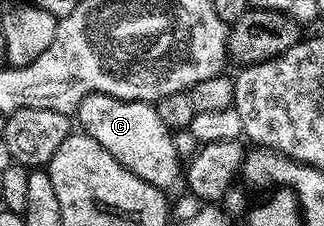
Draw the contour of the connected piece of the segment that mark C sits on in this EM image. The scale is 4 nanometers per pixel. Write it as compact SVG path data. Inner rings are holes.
M100 92L87 96L79 104L77 124L89 138L101 142L121 166L137 174L145 182L164 190L171 190L181 180L181 160L175 149L172 129L157 118L157 108L141 100L118 100ZM79 119L79 120L78 120Z

